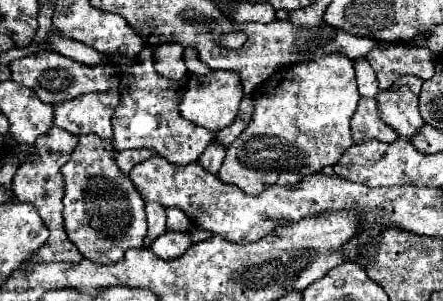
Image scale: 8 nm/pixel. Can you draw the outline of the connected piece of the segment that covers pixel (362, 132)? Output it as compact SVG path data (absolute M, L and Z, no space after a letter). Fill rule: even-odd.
M375 98L359 100L357 112L351 120L351 134L357 144L367 138L375 138L375 140L383 140L383 142L393 142L399 138L399 136L395 136L395 130L391 130L391 126L387 126L379 118L379 106L377 106Z

